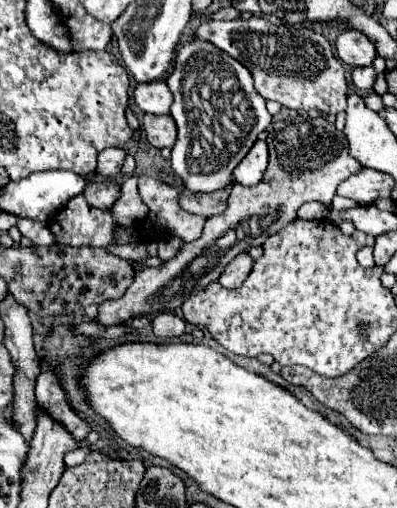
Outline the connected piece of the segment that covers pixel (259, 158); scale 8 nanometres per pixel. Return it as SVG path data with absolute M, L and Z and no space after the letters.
M258 140L250 148L246 158L236 166L234 178L242 186L256 186L262 180L266 166L268 166L268 146L264 140Z

